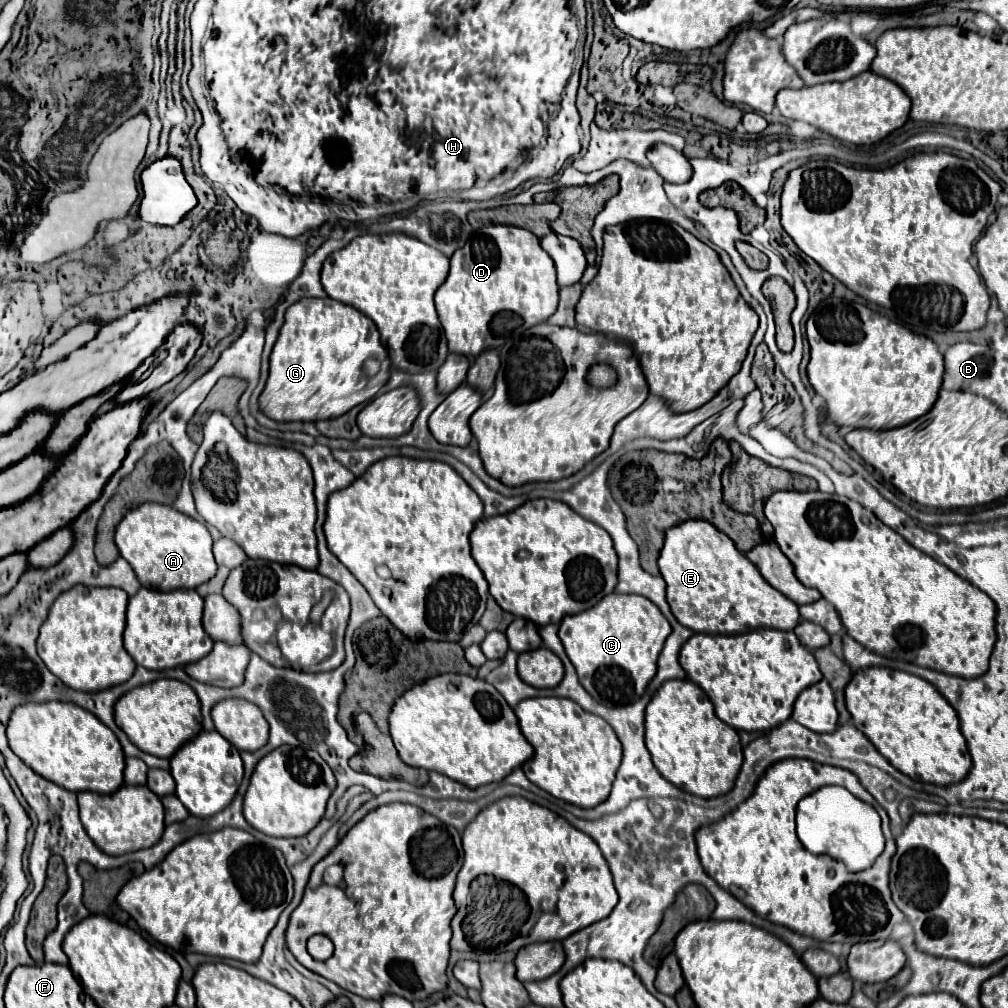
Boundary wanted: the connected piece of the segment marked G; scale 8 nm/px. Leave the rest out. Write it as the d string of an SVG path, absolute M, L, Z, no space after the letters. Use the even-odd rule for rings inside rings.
M332 298L300 300L292 304L292 308L288 308L286 322L270 354L270 376L260 396L260 410L268 418L278 422L332 420L346 414L358 404L366 404L374 400L380 388L388 382L390 370L392 370L392 362L388 358L388 350L382 346L376 324L368 316ZM372 358L380 362L380 370L374 376L364 368L364 364Z

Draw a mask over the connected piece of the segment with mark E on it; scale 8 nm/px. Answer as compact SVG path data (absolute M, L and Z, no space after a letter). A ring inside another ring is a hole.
M686 520L666 530L658 566L666 580L666 600L672 614L692 632L744 634L756 628L792 630L800 622L798 606L776 592L724 532L704 520Z

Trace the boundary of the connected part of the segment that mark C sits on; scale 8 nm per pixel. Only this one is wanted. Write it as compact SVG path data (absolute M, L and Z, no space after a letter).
M608 594L590 610L568 616L560 624L560 640L576 666L584 690L604 706L636 702L656 674L656 660L670 624L656 604L636 594Z

